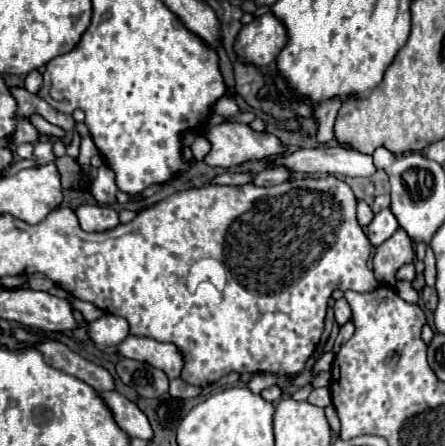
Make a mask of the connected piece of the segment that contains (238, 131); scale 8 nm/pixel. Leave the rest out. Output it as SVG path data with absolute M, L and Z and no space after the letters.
M221 123L205 133L211 143L211 151L205 155L205 163L213 167L233 167L243 161L261 161L281 155L285 149L275 135L257 133L249 125Z

